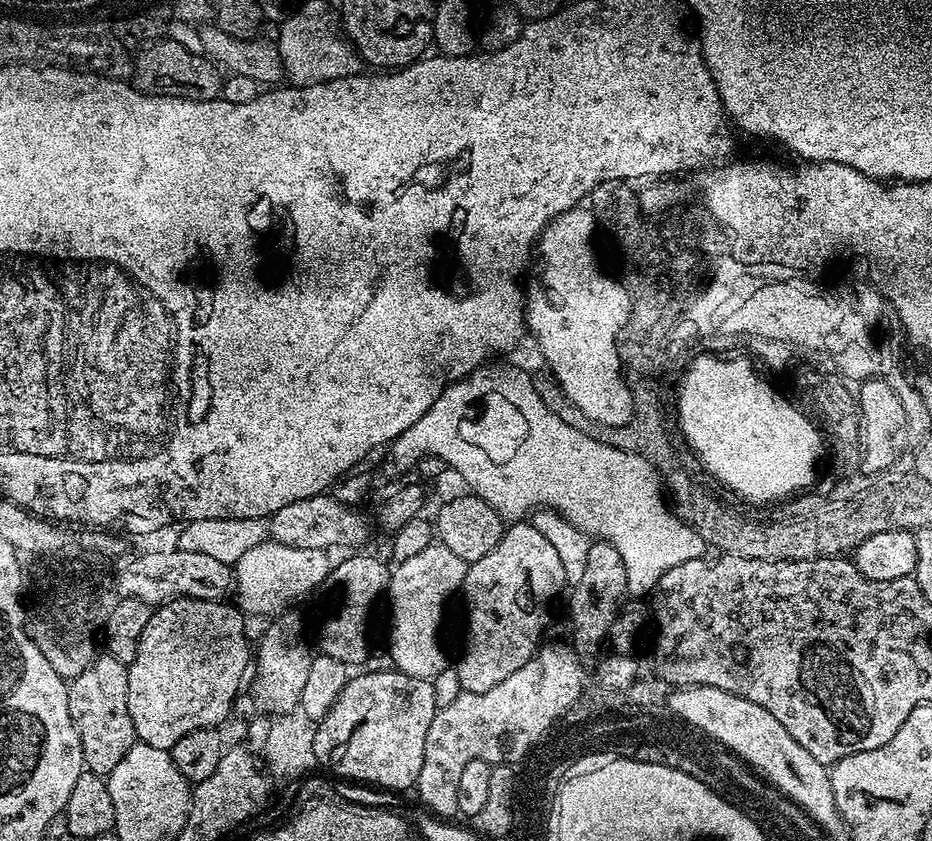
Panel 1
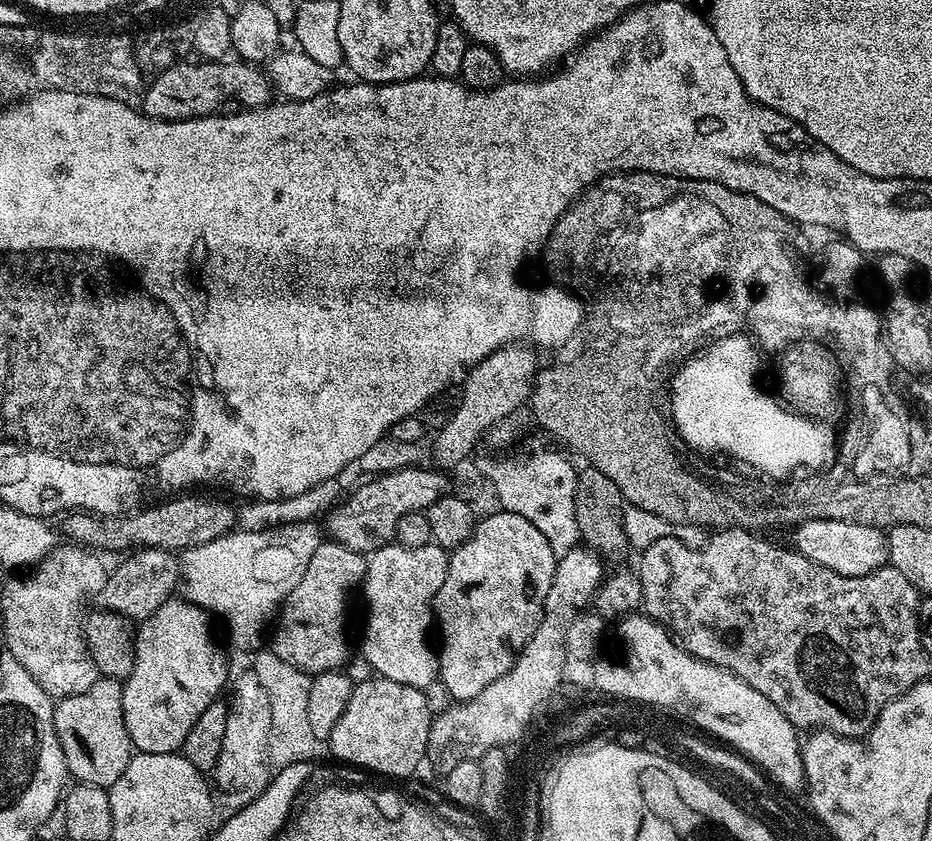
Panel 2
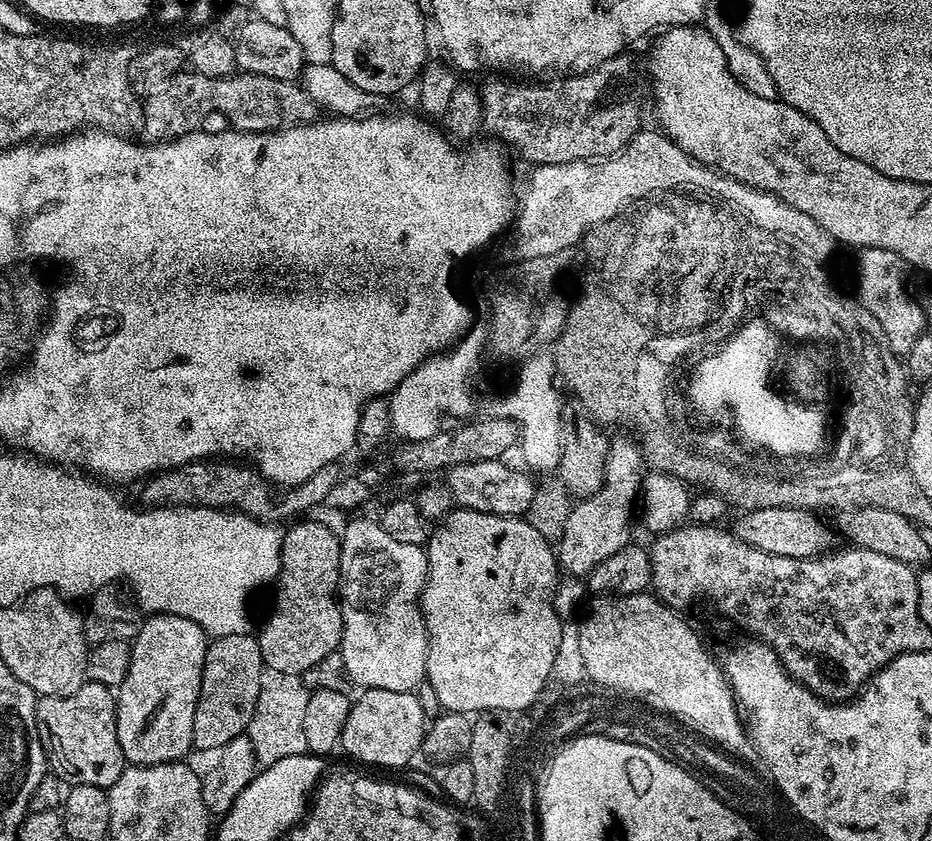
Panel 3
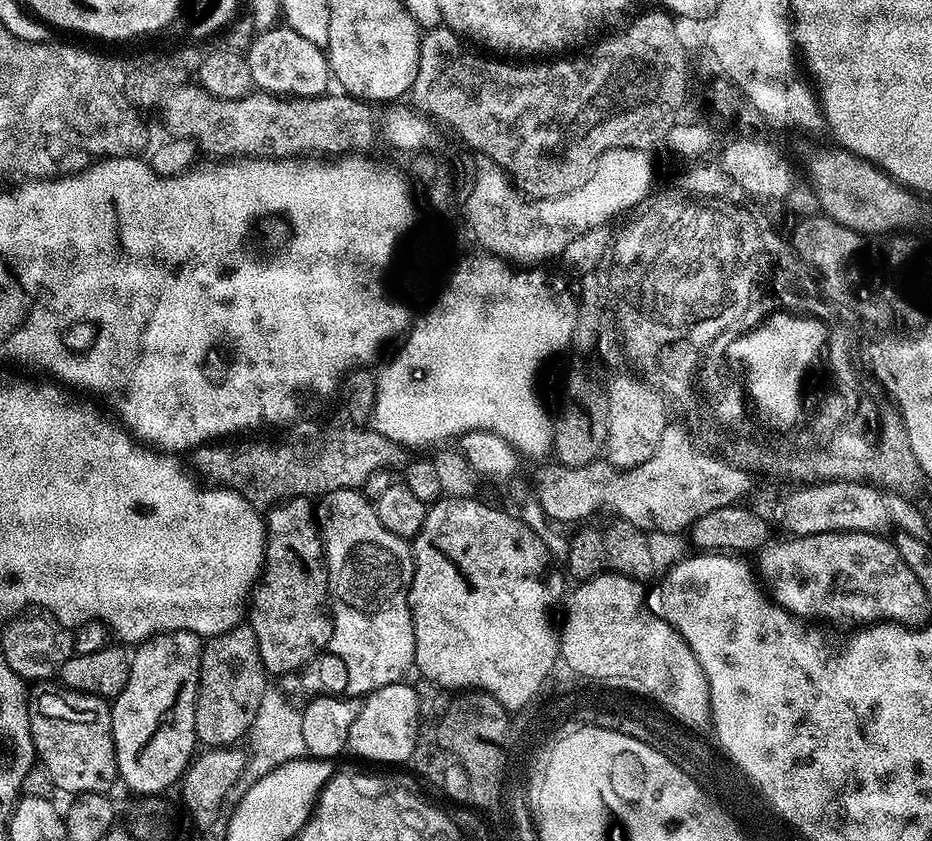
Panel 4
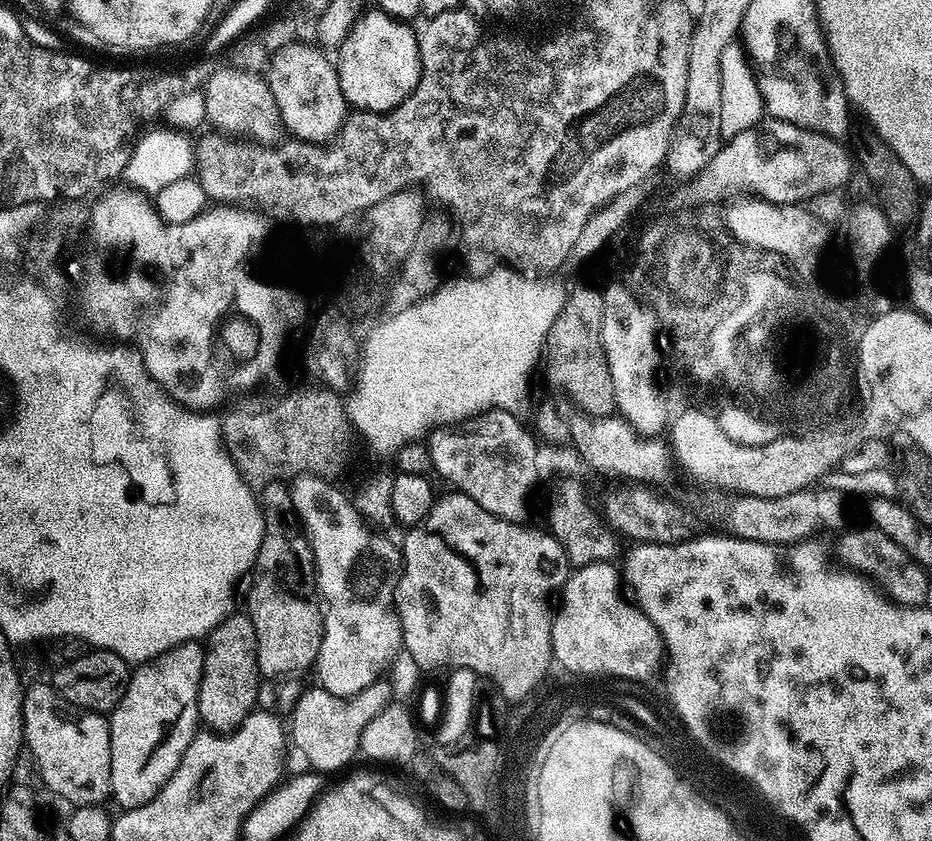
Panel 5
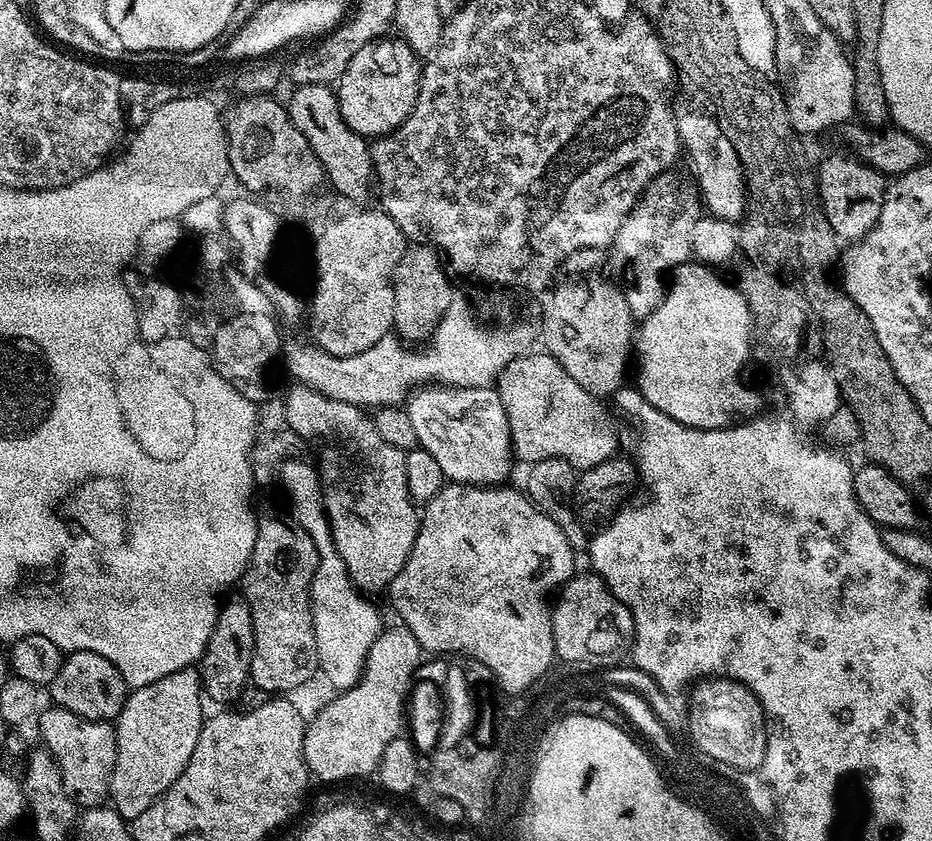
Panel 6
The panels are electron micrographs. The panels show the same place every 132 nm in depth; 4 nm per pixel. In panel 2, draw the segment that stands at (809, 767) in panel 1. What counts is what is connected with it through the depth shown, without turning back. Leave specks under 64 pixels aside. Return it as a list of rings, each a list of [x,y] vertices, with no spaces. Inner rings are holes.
[[[647,614],[623,617],[615,625],[614,632],[624,639],[625,661],[621,664],[605,665],[601,669],[597,680],[600,681],[602,688],[625,696],[639,697],[640,700],[655,700],[659,704],[679,709],[679,712],[686,712],[692,720],[697,720],[706,728],[720,733],[721,738],[728,737],[728,740],[732,740],[730,748],[749,761],[753,760],[765,772],[764,776],[767,779],[775,778],[775,780],[783,781],[786,793],[796,794],[805,787],[802,740],[801,737],[796,737],[798,729],[795,724],[788,721],[786,714],[782,714],[782,710],[778,710],[778,706],[774,706],[774,702],[770,702],[770,698],[766,698],[766,694],[758,694],[754,686],[742,682],[742,678],[738,678],[732,672],[727,672],[724,668],[690,655],[686,649],[680,647],[672,633],[663,624],[652,620]]]

